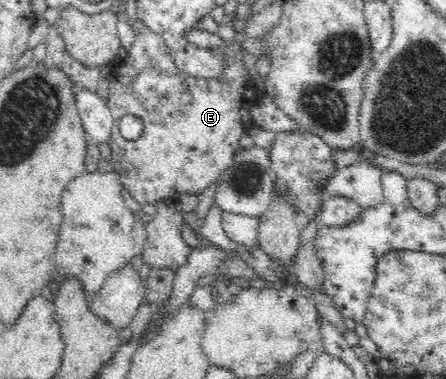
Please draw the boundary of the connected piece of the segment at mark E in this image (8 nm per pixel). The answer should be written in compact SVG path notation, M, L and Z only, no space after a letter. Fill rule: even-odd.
M139 18L126 20L135 34L150 34L150 60L122 59L112 65L107 105L113 115L113 129L107 143L111 148L113 171L140 205L154 205L158 200L184 193L197 196L232 164L240 147L240 136L254 126L250 108L262 92L256 91L247 74L240 42L226 43L218 33L197 27L186 32L186 40L213 50L227 62L218 78L196 78L184 74L174 64L161 36L148 30ZM126 114L143 120L143 133L136 140L127 141L121 135L119 122Z

